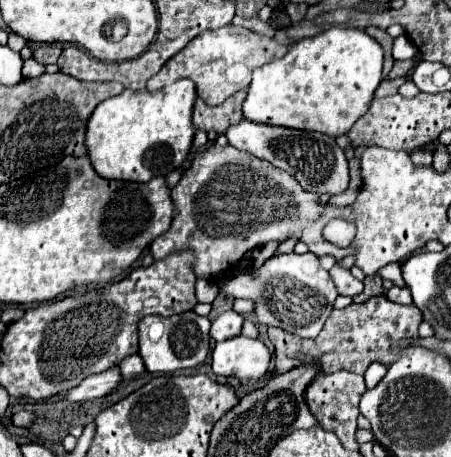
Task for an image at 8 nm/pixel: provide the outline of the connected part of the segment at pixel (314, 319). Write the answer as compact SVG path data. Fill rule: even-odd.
M314 253L274 255L260 267L258 273L250 269L248 273L236 275L228 283L224 283L220 291L226 297L252 299L256 303L254 313L260 323L286 329L298 337L316 337L322 331L324 321L328 319L332 303L338 295L328 271L320 267L320 261Z

